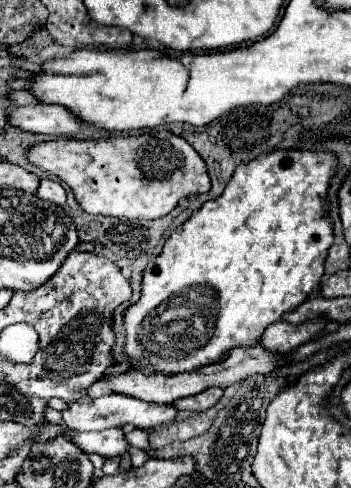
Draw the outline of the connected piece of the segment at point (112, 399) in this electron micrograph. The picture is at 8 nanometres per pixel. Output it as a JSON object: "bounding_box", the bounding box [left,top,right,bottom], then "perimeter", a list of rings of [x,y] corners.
{"bounding_box":[61,394,179,432],"perimeter":[[[105,394],[101,398],[91,400],[89,396],[85,396],[83,400],[75,400],[67,404],[67,410],[61,412],[63,414],[63,422],[69,428],[75,428],[79,432],[85,430],[107,430],[107,428],[121,428],[125,424],[131,424],[135,428],[143,428],[143,430],[151,430],[155,426],[161,424],[171,424],[179,410],[173,404],[155,404],[155,402],[145,402],[145,400],[137,400],[133,396],[127,394]]]}

